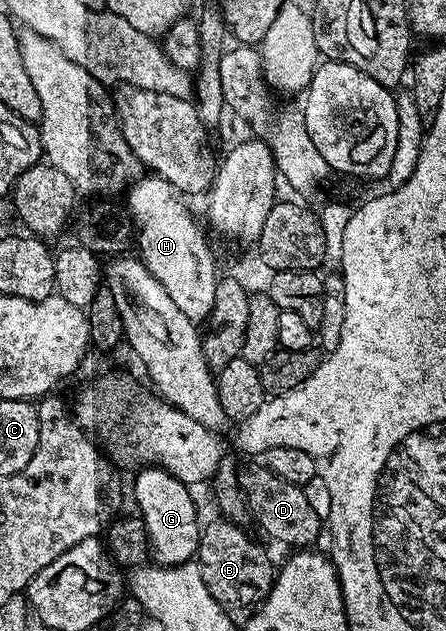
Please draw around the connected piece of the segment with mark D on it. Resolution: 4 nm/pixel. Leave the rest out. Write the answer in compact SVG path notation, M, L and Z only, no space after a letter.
M260 465L253 466L250 470L241 470L237 475L237 484L244 497L248 513L274 538L289 548L309 548L317 537L322 537L323 520L315 516L311 504L307 504L304 489L279 476L272 474L267 468Z

